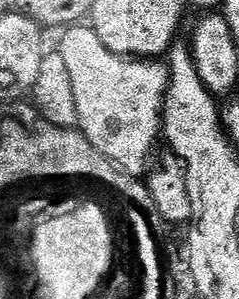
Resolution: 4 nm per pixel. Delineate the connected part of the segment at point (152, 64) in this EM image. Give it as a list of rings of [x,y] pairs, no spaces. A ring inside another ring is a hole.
[[[86,23],[67,28],[63,33],[66,34],[60,52],[72,79],[72,91],[76,91],[77,128],[96,151],[103,153],[123,173],[141,178],[147,172],[154,144],[160,141],[162,100],[170,82],[169,68],[158,59],[121,57],[108,51]]]

